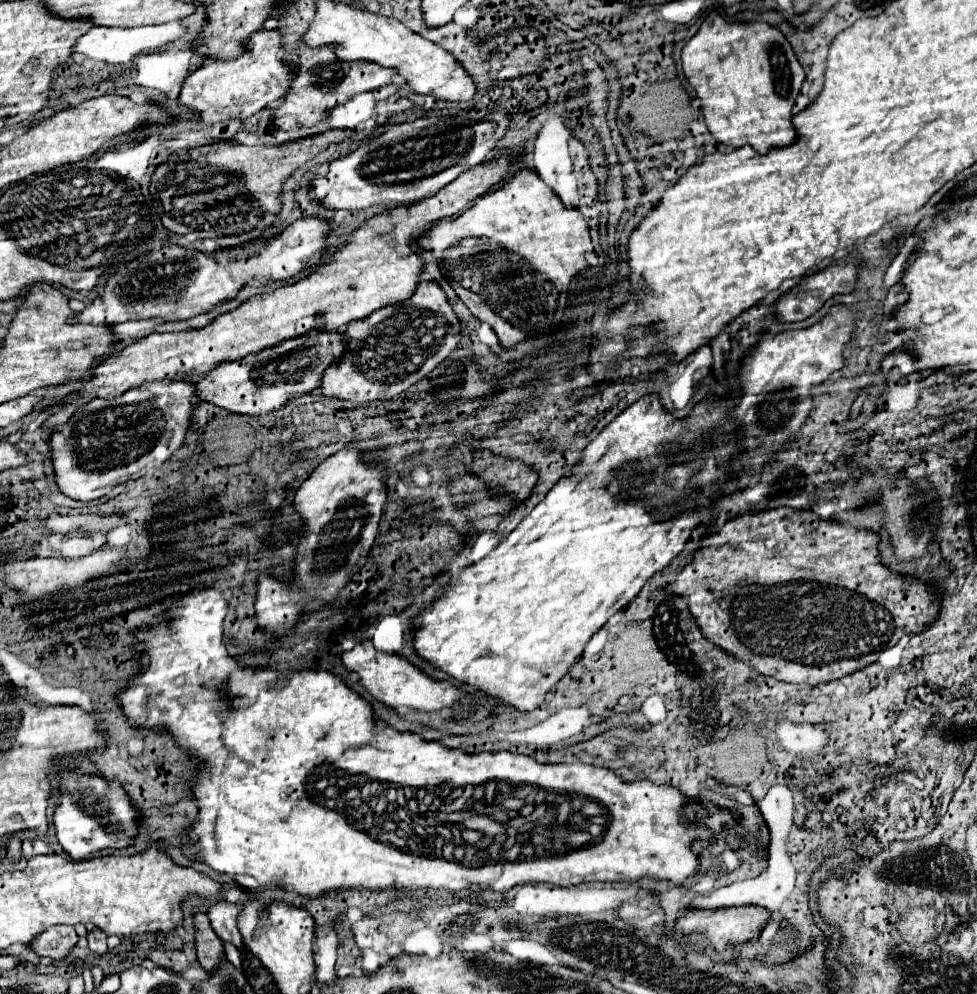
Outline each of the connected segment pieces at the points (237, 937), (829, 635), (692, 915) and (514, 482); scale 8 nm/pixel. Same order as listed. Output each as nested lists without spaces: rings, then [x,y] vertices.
[[[219,900],[217,904],[213,904],[207,912],[209,922],[211,922],[213,930],[217,932],[217,936],[223,942],[231,942],[241,954],[245,954],[245,944],[243,944],[243,938],[237,928],[237,914],[239,914],[237,904],[229,904],[225,900]]]
[[[793,508],[765,516],[741,516],[727,522],[725,530],[703,540],[671,588],[689,598],[691,614],[713,644],[775,680],[819,684],[843,678],[869,666],[871,654],[897,644],[903,632],[921,632],[937,616],[937,594],[919,580],[905,580],[885,568],[873,532],[839,526]]]
[[[741,906],[741,908],[717,908],[717,910],[689,910],[681,914],[675,920],[675,930],[683,932],[683,936],[691,934],[703,934],[709,938],[711,948],[715,952],[721,952],[729,946],[741,946],[745,942],[751,942],[753,936],[759,936],[759,932],[771,922],[771,912],[763,906]]]
[[[475,452],[471,470],[481,474],[489,486],[497,488],[497,492],[511,492],[515,500],[523,500],[527,494],[531,494],[537,480],[529,466],[511,462],[507,458],[495,458],[491,452]]]

